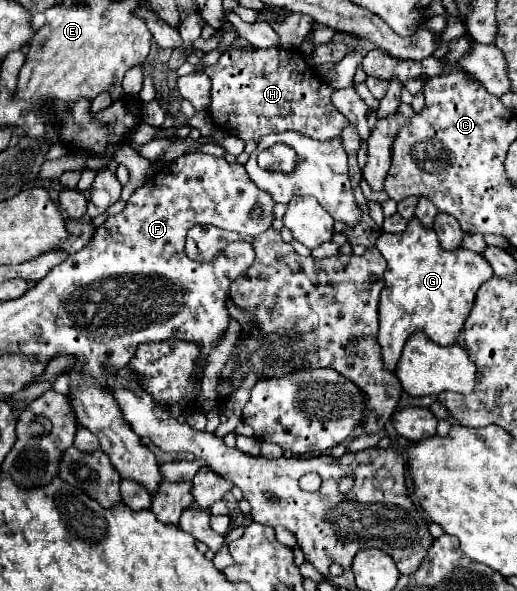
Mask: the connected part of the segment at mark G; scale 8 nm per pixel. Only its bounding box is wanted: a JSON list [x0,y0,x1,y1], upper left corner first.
[377,219,493,371]

